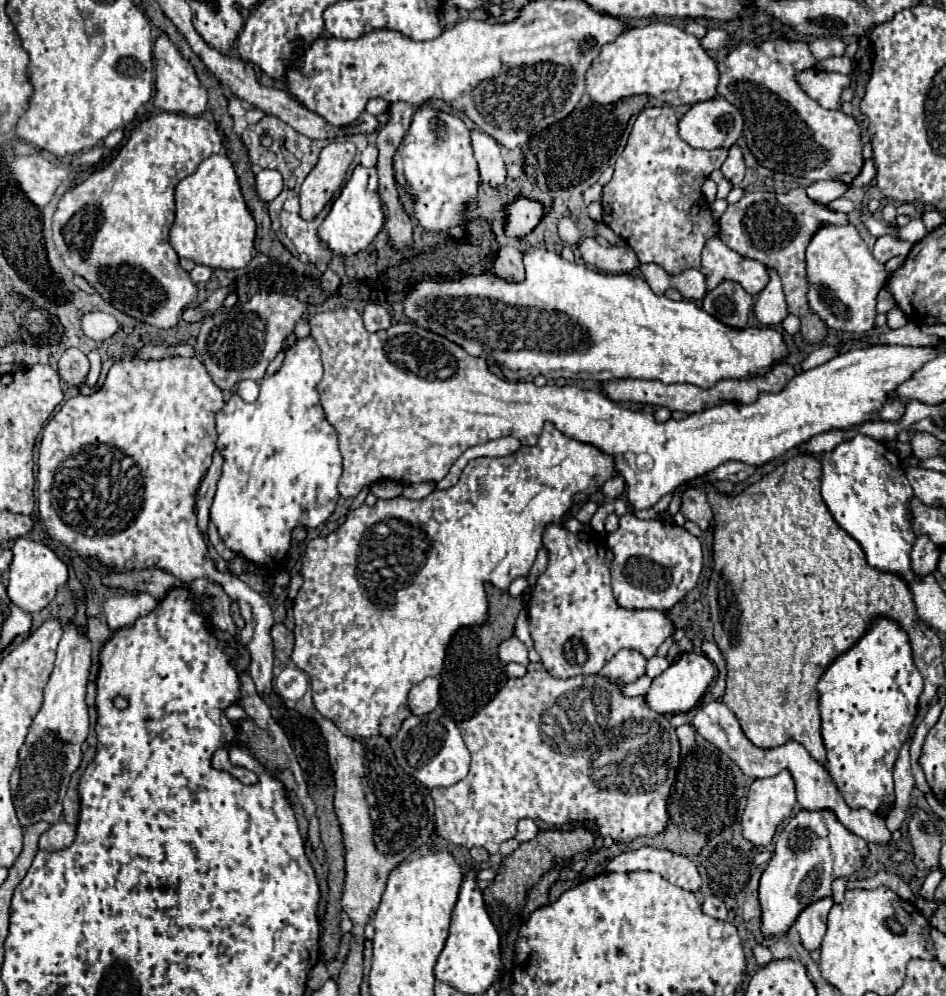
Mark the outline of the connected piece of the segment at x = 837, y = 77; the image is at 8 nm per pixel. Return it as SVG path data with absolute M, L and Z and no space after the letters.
M803 71L797 75L799 85L811 99L815 99L825 109L841 109L841 93L849 87L849 77L841 73L823 73L823 71Z

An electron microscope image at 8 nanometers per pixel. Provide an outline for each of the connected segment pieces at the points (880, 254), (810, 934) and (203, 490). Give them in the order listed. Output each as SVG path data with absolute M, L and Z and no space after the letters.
M893 235L879 237L873 247L873 257L882 264L887 263L891 257L907 257L912 245L908 241L895 239Z
M831 897L821 899L821 901L809 905L801 913L801 917L797 917L797 921L795 921L793 927L799 933L801 945L807 951L815 951L815 949L821 947L823 935L827 931L827 915L829 915L831 905L833 905L833 899Z
M219 453L213 455L213 463L207 471L207 475L203 477L199 491L197 491L197 521L199 521L199 529L203 533L207 533L207 525L209 525L209 507L213 503L215 497L215 489L217 489L217 481L221 475L221 465L223 465L223 457Z

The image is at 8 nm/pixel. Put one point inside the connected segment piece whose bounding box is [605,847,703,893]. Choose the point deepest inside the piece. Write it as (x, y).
(679, 869)

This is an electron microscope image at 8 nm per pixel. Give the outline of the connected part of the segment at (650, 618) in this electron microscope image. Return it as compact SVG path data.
M567 513L559 523L545 527L543 547L549 553L549 563L527 603L531 639L543 667L557 679L569 679L575 675L597 675L621 649L635 649L645 659L651 659L657 655L657 647L675 633L669 613L619 607L611 593L603 537L595 531L571 533L563 527L563 521L571 517Z

